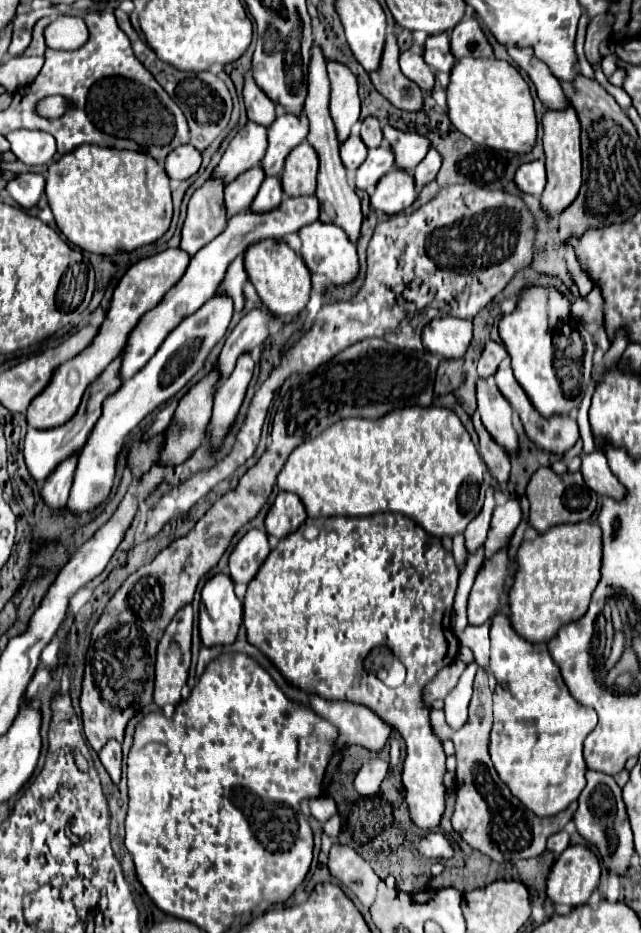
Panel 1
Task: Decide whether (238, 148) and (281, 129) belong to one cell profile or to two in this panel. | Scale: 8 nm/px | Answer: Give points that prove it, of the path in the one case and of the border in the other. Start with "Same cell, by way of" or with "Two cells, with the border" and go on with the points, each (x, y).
Two cells, with the border (260, 165), (261, 159), (264, 158), (265, 151), (267, 148), (268, 129)

